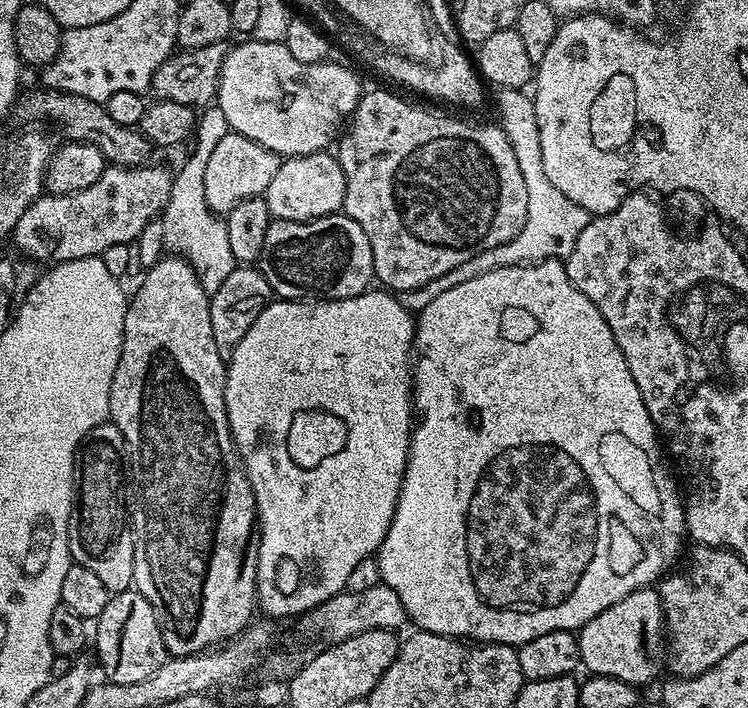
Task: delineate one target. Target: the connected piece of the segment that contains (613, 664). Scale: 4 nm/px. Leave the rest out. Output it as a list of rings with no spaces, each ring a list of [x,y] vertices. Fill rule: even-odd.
[[[649,586],[626,594],[626,598],[583,624],[576,641],[580,647],[580,663],[593,676],[618,678],[637,686],[658,679],[660,671],[666,668],[666,625],[659,591]]]

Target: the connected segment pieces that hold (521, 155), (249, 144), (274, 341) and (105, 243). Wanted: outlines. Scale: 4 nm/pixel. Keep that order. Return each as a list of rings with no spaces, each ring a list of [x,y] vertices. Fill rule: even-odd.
[[[500,90],[495,94],[496,108],[500,111],[499,127],[503,128],[506,135],[512,139],[514,158],[518,158],[518,167],[522,169],[522,182],[526,182],[526,222],[510,242],[483,251],[482,254],[476,254],[474,258],[462,262],[461,266],[454,267],[446,275],[441,276],[437,283],[444,288],[470,282],[471,279],[480,278],[506,265],[533,264],[546,259],[566,260],[570,251],[574,250],[578,235],[592,219],[590,212],[567,199],[550,182],[550,178],[546,178],[546,170],[542,166],[542,142],[538,134],[538,118],[533,97],[524,90]]]
[[[228,131],[226,138],[214,146],[210,162],[206,162],[206,202],[217,214],[226,214],[238,206],[238,202],[251,196],[263,197],[266,186],[270,186],[274,174],[278,174],[281,157],[266,150],[258,142],[237,132]]]
[[[369,290],[360,296],[345,300],[305,302],[302,300],[273,299],[254,318],[254,326],[231,349],[232,360],[227,361],[225,386],[228,387],[228,413],[234,417],[234,442],[244,464],[252,493],[256,499],[258,521],[258,544],[260,556],[256,560],[256,599],[259,611],[268,616],[292,616],[299,618],[322,602],[334,598],[349,587],[348,579],[356,572],[356,567],[364,559],[375,557],[380,544],[390,530],[394,510],[398,502],[400,487],[404,481],[404,471],[408,465],[408,447],[412,441],[414,427],[414,405],[412,403],[413,369],[410,361],[414,356],[416,321],[413,313],[408,313],[399,304],[391,291]]]
[[[119,166],[105,167],[102,178],[94,182],[94,186],[86,186],[86,190],[71,192],[65,196],[53,196],[51,194],[40,195],[34,205],[36,212],[48,220],[44,224],[44,232],[48,232],[48,248],[22,248],[23,255],[33,261],[48,260],[47,262],[63,262],[66,260],[81,260],[87,256],[103,257],[106,250],[115,244],[131,245],[139,241],[140,236],[148,228],[152,219],[159,217],[168,204],[172,190],[173,173],[164,168],[152,168],[153,166],[141,166],[139,168],[121,168]]]

